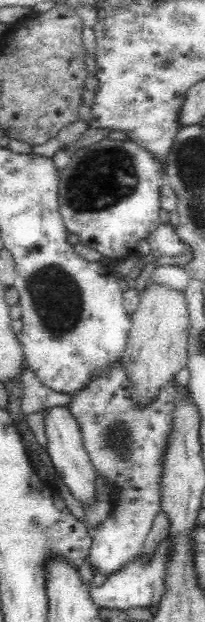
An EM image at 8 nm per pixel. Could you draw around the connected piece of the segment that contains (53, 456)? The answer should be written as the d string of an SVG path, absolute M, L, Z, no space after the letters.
M66 406L51 407L44 412L47 412L44 419L47 435L46 449L55 473L57 477L60 477L74 499L80 503L83 509L86 509L96 501L97 485L95 481L97 480L97 473L92 466L88 452L84 449L78 422L72 418L72 414Z

